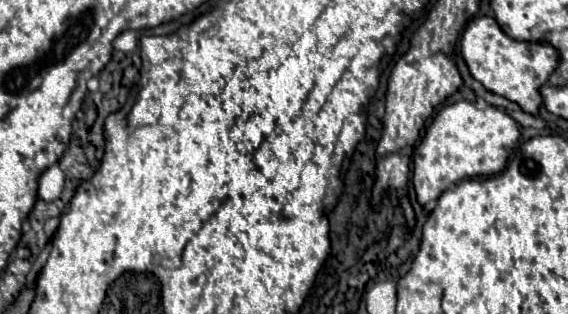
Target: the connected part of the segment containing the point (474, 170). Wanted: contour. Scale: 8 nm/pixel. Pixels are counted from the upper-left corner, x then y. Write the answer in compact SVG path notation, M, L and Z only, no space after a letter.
M456 102L450 106L444 106L436 118L432 120L432 124L426 130L428 134L424 136L424 140L420 142L420 146L414 152L414 190L416 190L416 198L422 206L426 206L428 202L438 200L438 196L448 190L450 186L454 186L456 182L464 180L464 178L474 178L474 176L490 176L490 174L498 174L506 168L514 148L514 144L518 142L520 130L518 124L504 114L500 108L496 106L486 106L486 108L476 108L470 102Z

